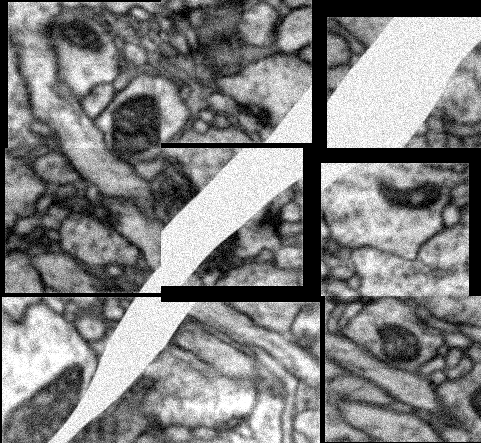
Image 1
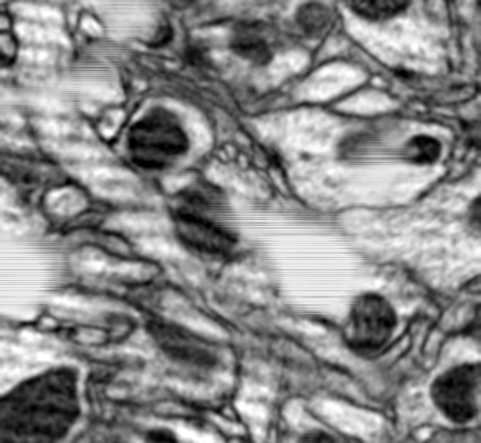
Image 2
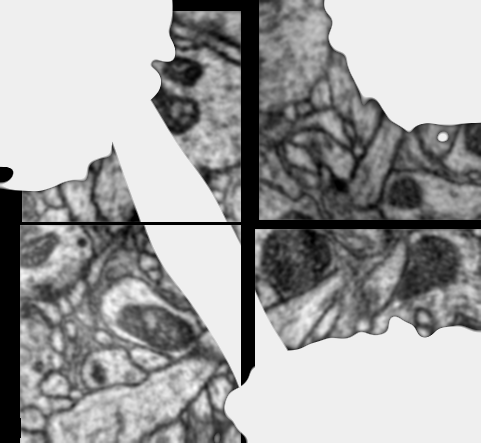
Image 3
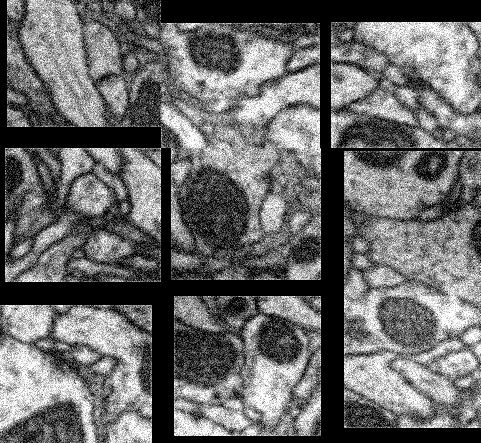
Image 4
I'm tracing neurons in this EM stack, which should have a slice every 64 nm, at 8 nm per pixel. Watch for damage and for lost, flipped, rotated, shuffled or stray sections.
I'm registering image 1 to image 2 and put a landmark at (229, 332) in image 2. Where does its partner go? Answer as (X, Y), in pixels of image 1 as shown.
(244, 355)

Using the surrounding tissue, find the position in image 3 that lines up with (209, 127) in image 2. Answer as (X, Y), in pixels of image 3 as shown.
(128, 283)

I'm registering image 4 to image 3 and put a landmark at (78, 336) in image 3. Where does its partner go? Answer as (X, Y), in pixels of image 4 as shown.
(129, 35)

